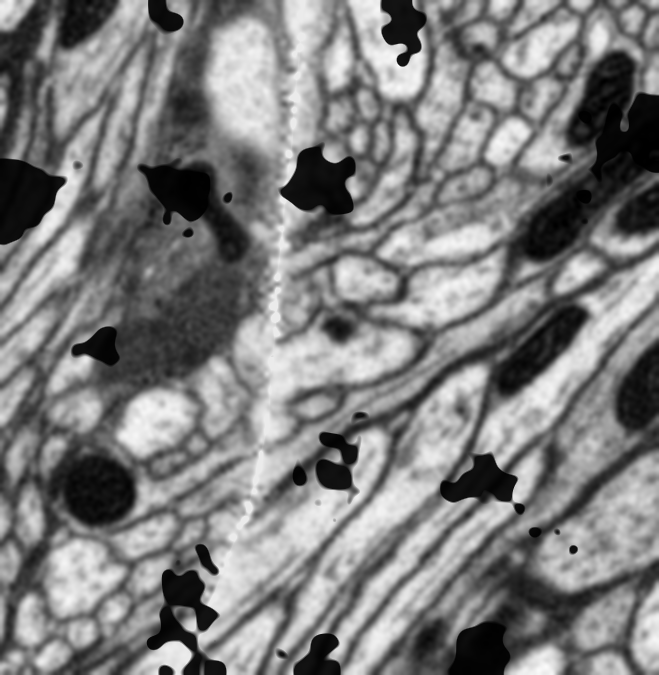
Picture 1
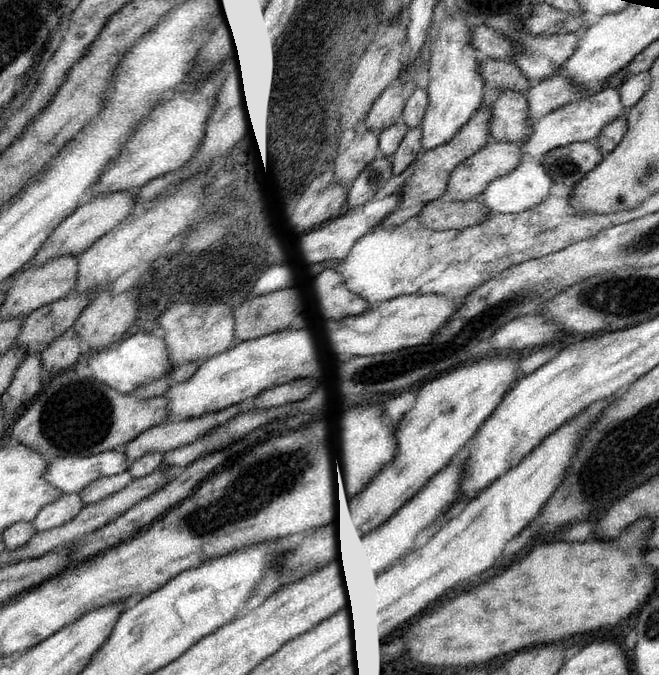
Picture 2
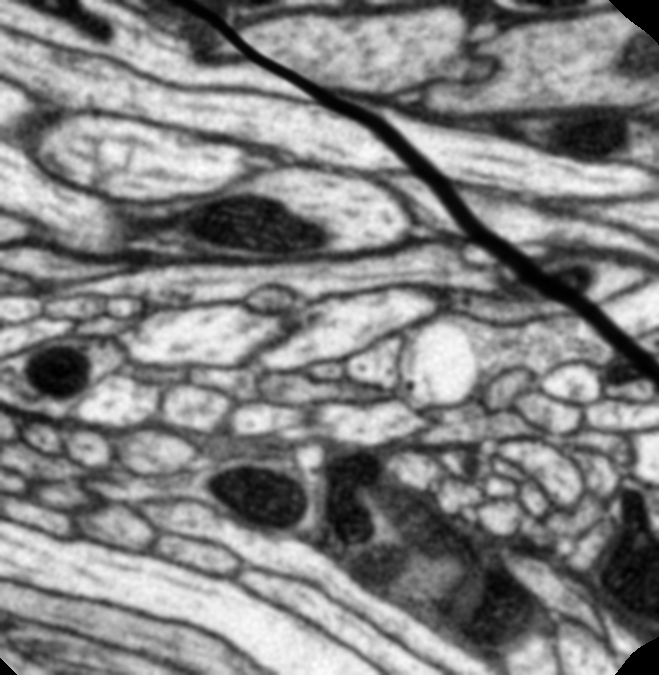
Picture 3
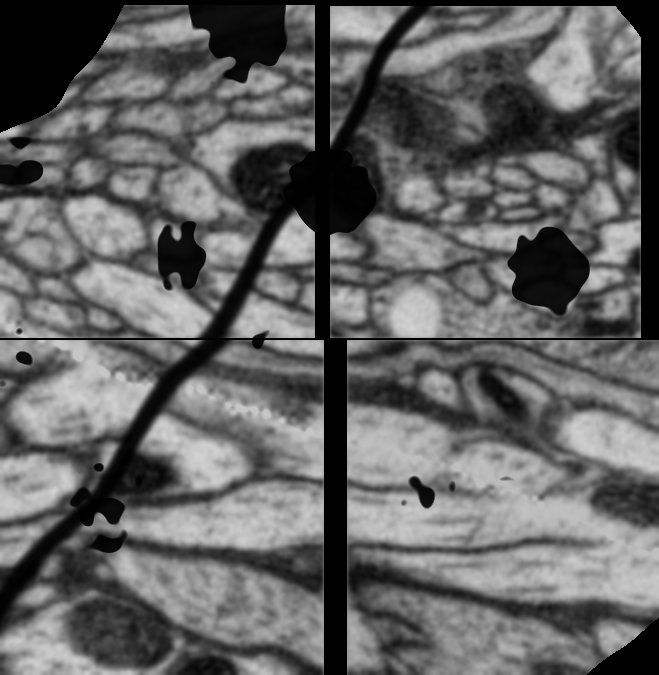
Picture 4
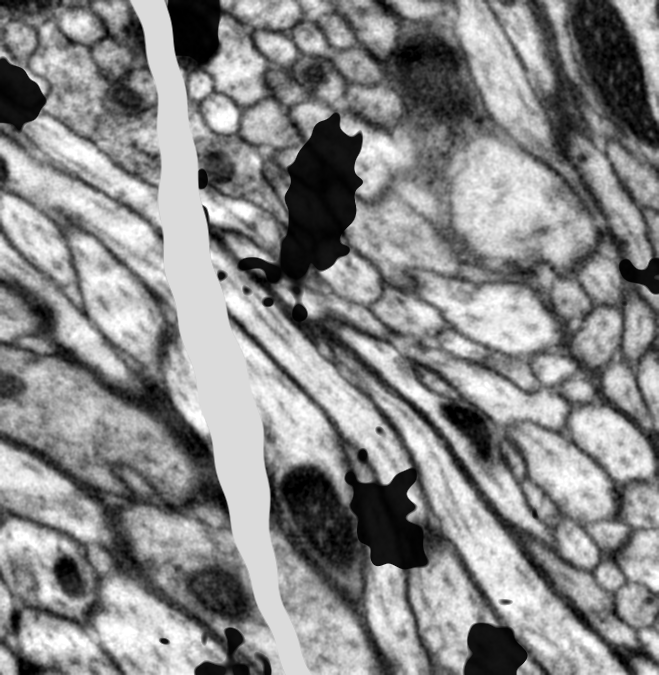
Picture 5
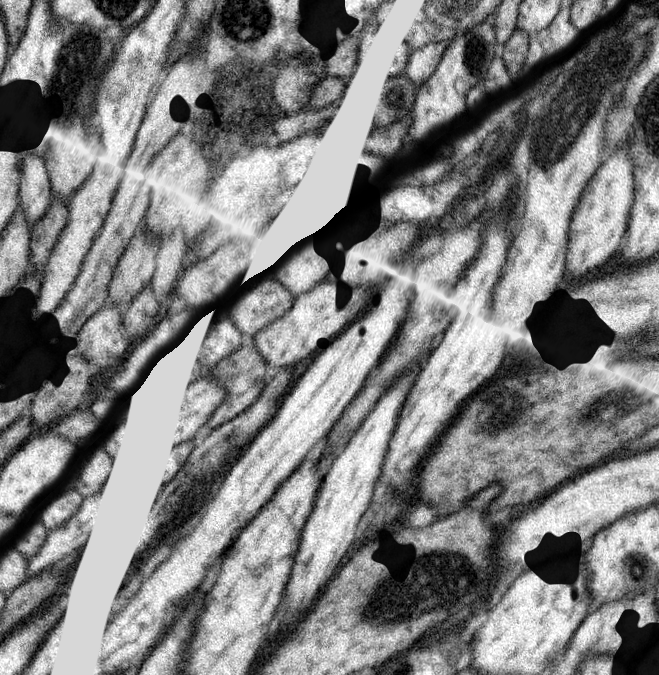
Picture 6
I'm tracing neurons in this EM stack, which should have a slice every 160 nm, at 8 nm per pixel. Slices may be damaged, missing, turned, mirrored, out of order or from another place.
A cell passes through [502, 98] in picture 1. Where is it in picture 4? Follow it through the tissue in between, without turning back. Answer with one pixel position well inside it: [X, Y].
[599, 205]

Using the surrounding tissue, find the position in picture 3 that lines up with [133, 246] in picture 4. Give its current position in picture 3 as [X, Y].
[134, 400]

